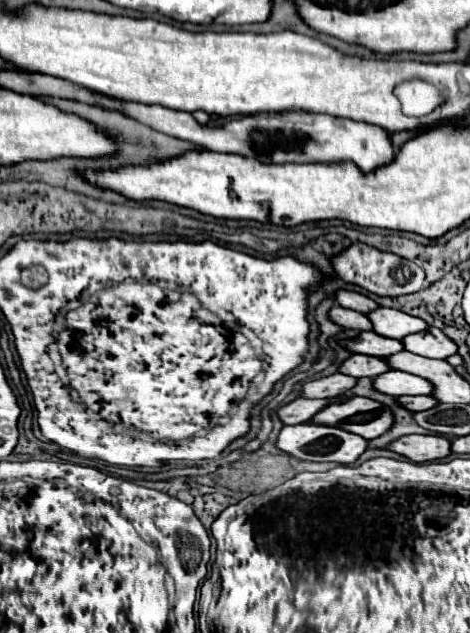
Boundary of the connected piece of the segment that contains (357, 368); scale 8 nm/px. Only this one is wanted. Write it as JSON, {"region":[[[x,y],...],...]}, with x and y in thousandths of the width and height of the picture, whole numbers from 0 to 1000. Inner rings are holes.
{"region":[[[747,561],[743,567],[734,567],[721,580],[721,589],[730,592],[747,592],[755,599],[764,596],[802,596],[815,586],[823,586],[823,573],[815,573],[815,567],[806,564],[781,564],[781,561]]]}

